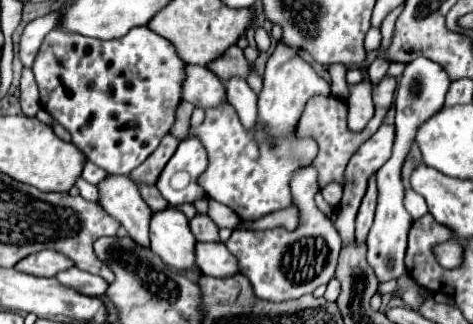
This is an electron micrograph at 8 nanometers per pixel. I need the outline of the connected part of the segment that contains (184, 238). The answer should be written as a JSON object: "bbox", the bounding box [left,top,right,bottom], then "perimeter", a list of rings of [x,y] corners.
{"bbox":[150,207,202,275],"perimeter":[[[168,207],[152,215],[150,223],[150,249],[172,269],[176,271],[196,271],[202,275],[196,265],[196,239],[188,227],[188,219],[182,211]]]}

